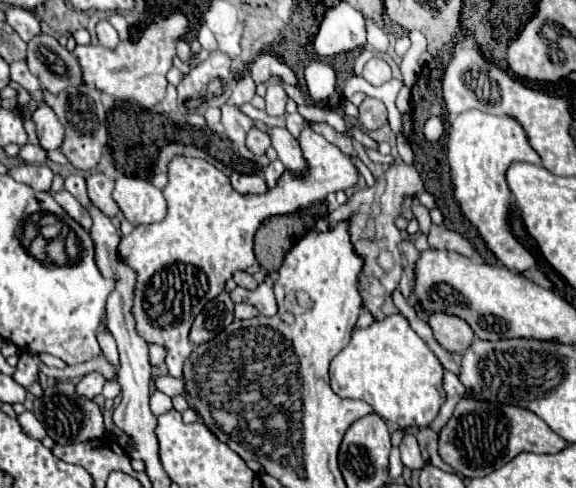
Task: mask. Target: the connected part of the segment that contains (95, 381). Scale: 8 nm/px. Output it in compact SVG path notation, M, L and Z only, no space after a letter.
M97 372L87 374L87 376L83 376L83 378L79 380L79 384L75 384L75 392L77 392L79 396L85 396L85 398L93 400L97 394L101 394L103 382L105 382L105 378L103 378L101 374L97 374Z

